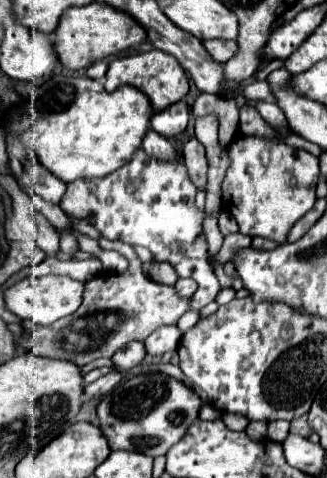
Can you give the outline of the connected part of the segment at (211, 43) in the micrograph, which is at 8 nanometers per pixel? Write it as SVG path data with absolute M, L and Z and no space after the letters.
M207 40L207 42L203 42L203 46L205 46L205 50L211 54L211 58L213 58L215 62L225 64L225 62L231 58L231 54L235 54L235 46L237 46L237 42Z

